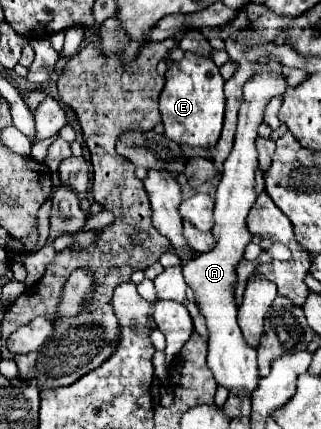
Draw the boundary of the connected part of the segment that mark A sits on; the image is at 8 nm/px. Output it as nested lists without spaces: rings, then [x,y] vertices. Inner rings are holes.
[[[257,71],[253,79],[249,79],[243,87],[243,105],[239,109],[239,125],[235,135],[235,145],[229,157],[223,163],[221,181],[215,191],[215,225],[213,233],[217,237],[217,245],[201,253],[197,259],[183,261],[183,275],[187,285],[197,295],[197,305],[201,313],[207,319],[209,327],[209,355],[207,355],[207,367],[211,369],[215,381],[225,387],[231,393],[247,393],[251,395],[259,383],[259,371],[257,371],[257,351],[247,347],[241,329],[237,325],[237,305],[233,297],[233,285],[235,285],[235,267],[239,259],[243,257],[245,245],[251,241],[251,233],[247,231],[247,213],[253,207],[257,195],[255,195],[255,169],[257,169],[257,151],[255,151],[255,137],[257,127],[263,121],[265,105],[271,97],[285,93],[287,83],[277,73],[271,71]]]

